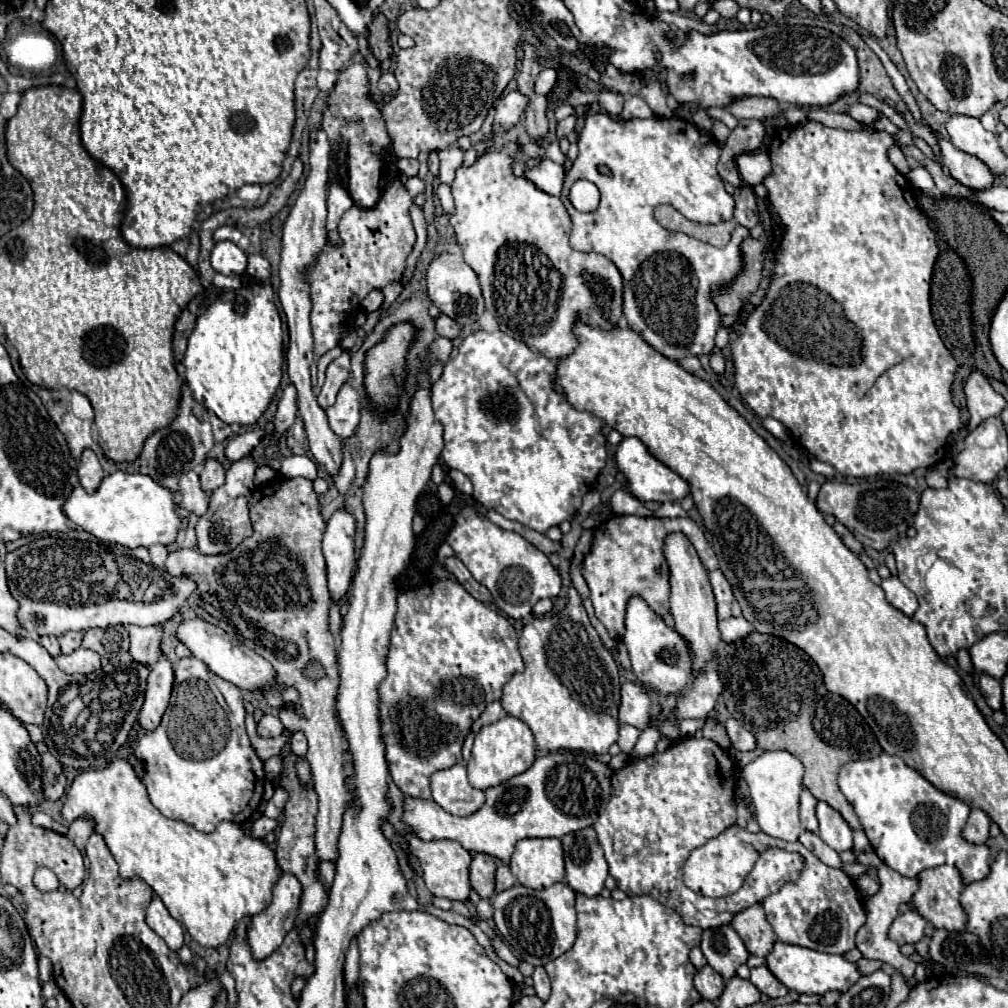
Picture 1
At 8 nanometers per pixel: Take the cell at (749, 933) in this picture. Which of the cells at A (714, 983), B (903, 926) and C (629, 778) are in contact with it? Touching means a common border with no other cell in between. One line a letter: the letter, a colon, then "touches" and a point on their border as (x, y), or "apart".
A: apart
B: apart
C: touches (743, 910)

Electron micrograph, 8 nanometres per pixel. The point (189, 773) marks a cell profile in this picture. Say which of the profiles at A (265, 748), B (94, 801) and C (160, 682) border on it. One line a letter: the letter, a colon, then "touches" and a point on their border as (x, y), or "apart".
A: touches (250, 740)
B: touches (180, 819)
C: touches (168, 703)

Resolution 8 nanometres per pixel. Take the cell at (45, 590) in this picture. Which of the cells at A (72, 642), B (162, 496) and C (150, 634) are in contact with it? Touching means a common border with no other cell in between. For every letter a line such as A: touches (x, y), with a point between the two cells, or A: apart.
A: touches (70, 630)
B: touches (122, 545)
C: touches (143, 626)

